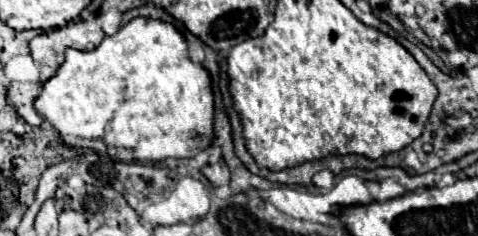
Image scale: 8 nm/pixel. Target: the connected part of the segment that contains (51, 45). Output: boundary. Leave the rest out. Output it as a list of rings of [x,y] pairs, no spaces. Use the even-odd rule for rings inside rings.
[[[77,21],[77,23],[69,23],[65,27],[49,29],[49,31],[41,33],[41,35],[37,35],[31,41],[29,47],[31,47],[33,61],[35,61],[35,65],[41,71],[41,83],[47,81],[47,77],[51,77],[51,73],[55,73],[55,69],[63,63],[67,47],[73,47],[73,49],[79,49],[79,51],[91,51],[91,49],[95,49],[103,41],[103,37],[105,37],[105,33],[103,33],[103,29],[95,21]]]

